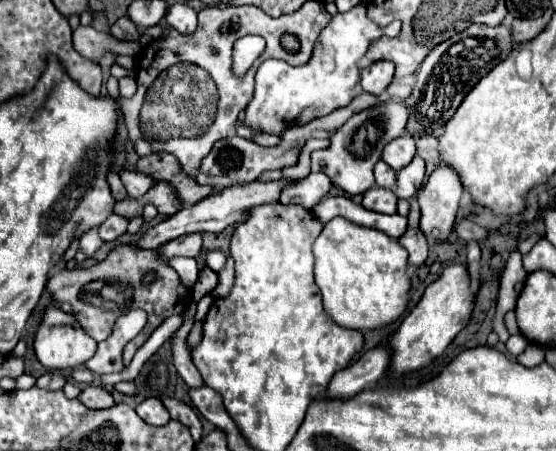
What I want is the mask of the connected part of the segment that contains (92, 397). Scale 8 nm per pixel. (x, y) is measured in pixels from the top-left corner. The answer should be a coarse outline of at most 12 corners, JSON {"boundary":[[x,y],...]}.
{"boundary":[[97,385],[81,391],[79,401],[89,409],[115,405],[109,391]]}

